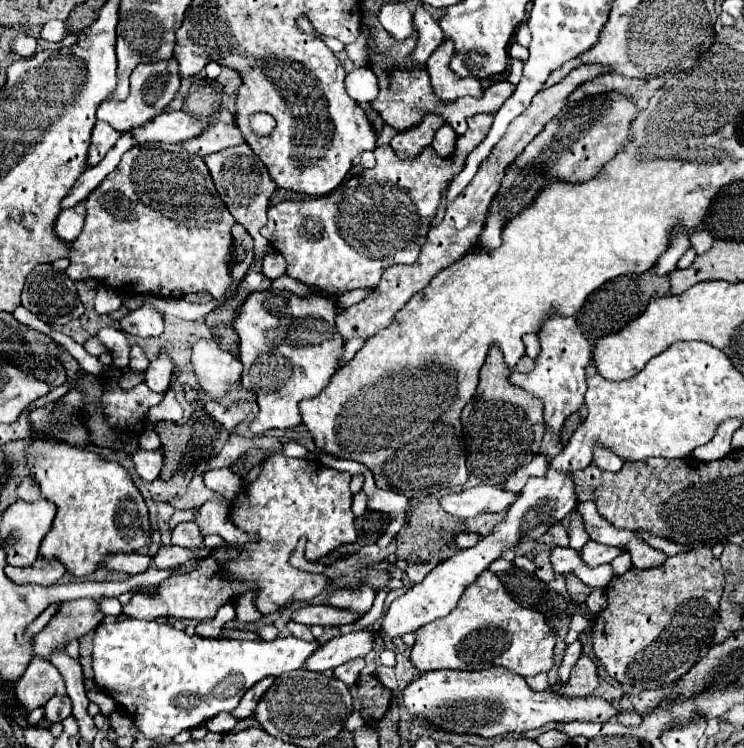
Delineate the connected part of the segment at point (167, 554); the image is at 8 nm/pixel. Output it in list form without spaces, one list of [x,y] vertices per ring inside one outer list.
[[[169,543],[169,545],[161,545],[153,559],[155,559],[153,563],[155,563],[157,569],[171,569],[171,567],[187,563],[191,559],[199,559],[199,551],[197,549],[177,547],[177,545]]]

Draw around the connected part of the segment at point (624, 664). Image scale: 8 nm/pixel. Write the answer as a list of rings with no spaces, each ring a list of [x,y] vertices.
[[[709,547],[673,555],[661,567],[631,567],[607,585],[607,609],[593,625],[593,651],[609,677],[639,689],[659,689],[685,675],[713,643],[725,577]]]

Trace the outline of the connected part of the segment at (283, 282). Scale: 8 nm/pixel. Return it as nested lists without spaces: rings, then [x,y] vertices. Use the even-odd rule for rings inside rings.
[[[283,275],[283,277],[275,279],[275,281],[271,283],[271,289],[291,291],[291,293],[297,293],[297,295],[305,295],[305,293],[309,293],[309,287],[307,287],[305,283],[297,281],[297,279],[293,279],[293,277],[287,277],[287,275]]]

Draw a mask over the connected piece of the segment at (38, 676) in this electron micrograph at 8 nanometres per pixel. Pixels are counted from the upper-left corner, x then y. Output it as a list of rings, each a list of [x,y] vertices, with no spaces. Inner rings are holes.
[[[33,659],[15,683],[15,695],[27,711],[33,711],[35,707],[45,705],[53,695],[65,696],[65,679],[53,663]]]

